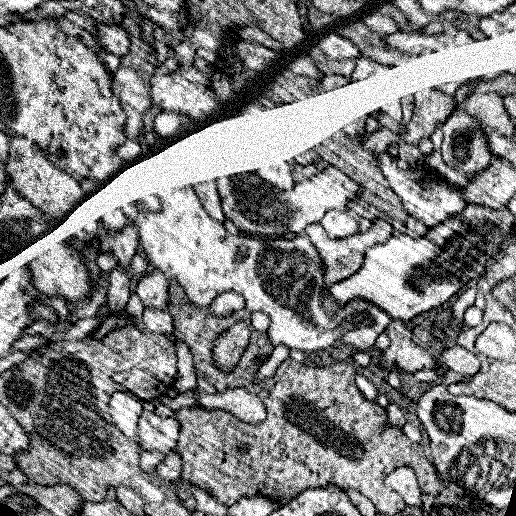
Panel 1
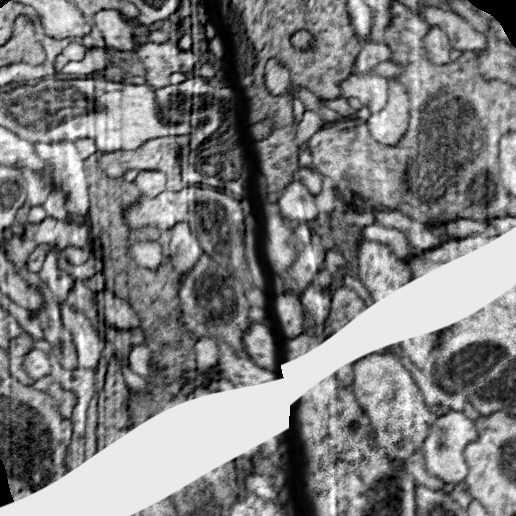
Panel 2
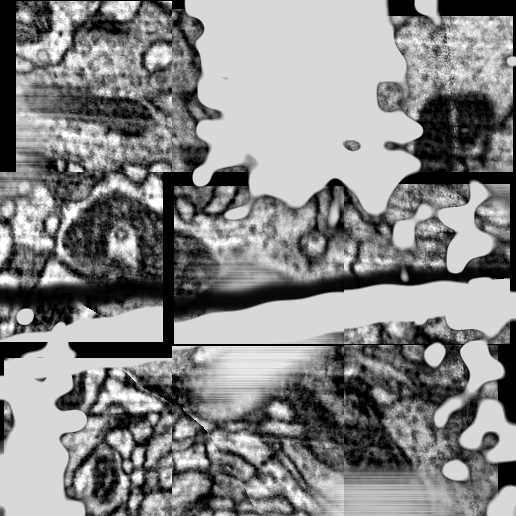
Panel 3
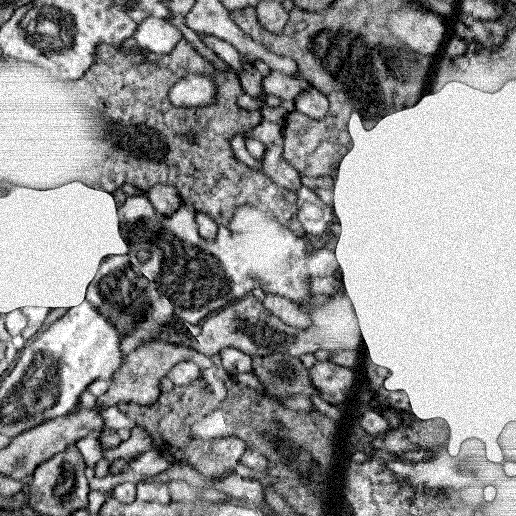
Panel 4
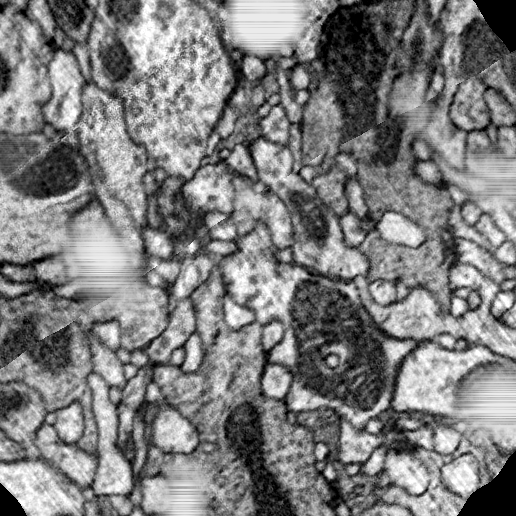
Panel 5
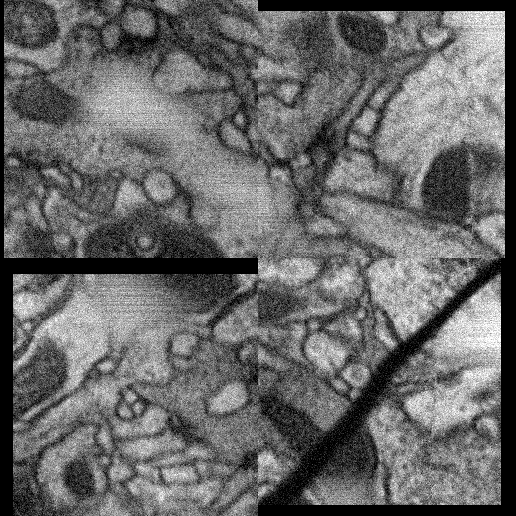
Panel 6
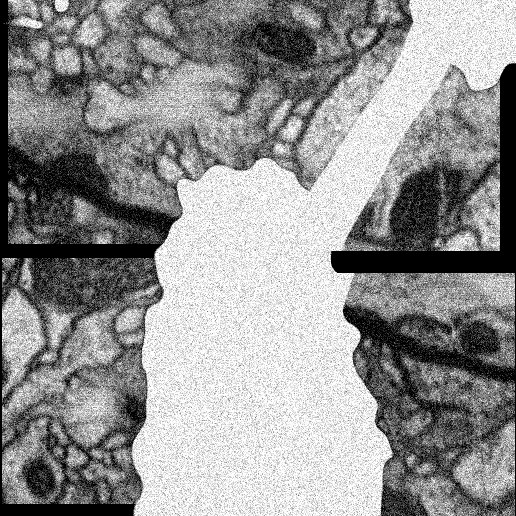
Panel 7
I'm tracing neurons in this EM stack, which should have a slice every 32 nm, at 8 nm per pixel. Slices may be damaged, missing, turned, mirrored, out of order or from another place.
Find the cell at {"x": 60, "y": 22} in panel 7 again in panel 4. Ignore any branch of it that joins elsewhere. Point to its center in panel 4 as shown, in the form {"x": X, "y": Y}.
{"x": 181, "y": 6}

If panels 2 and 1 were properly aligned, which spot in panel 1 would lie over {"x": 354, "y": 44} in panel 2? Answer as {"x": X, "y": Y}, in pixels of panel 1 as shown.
{"x": 193, "y": 467}

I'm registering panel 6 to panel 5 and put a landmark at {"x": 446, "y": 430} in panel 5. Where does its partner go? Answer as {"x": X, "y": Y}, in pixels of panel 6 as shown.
{"x": 31, "y": 311}

